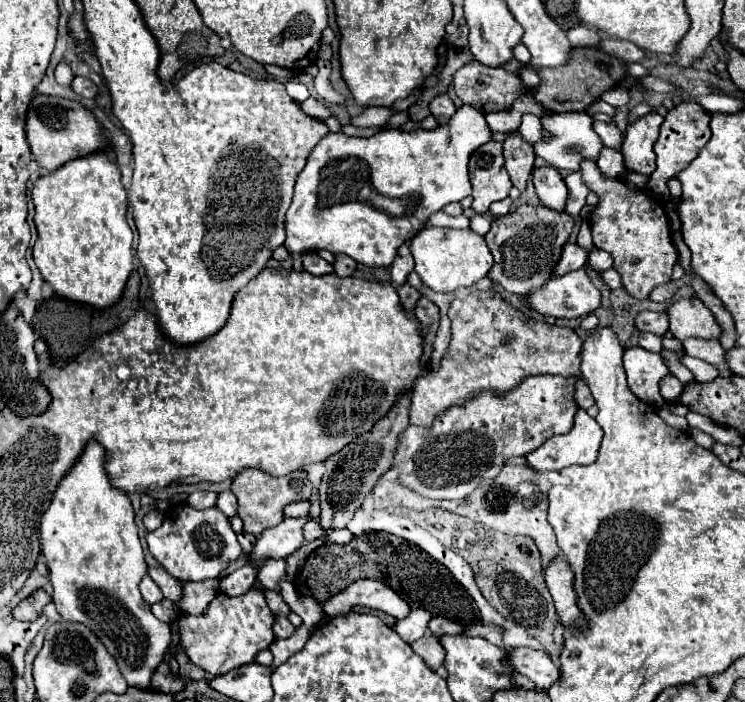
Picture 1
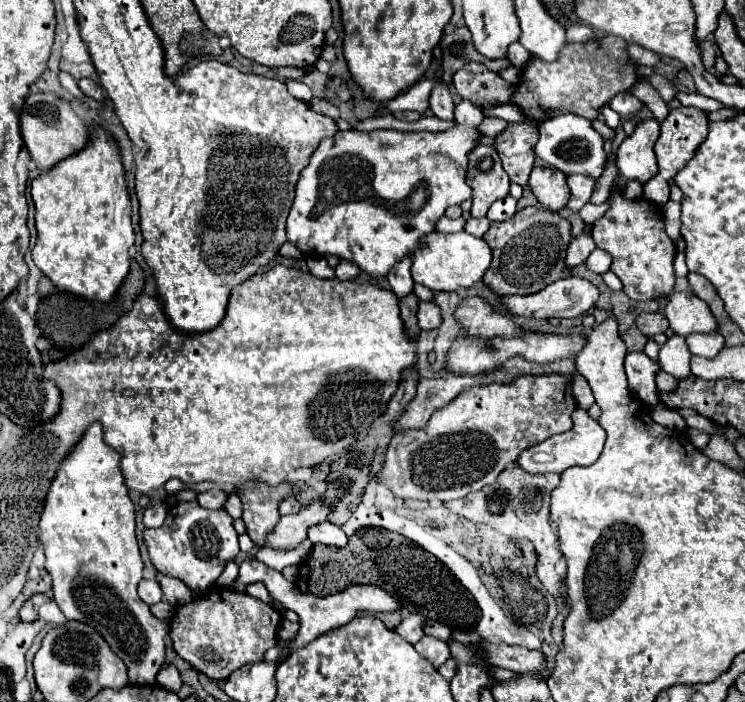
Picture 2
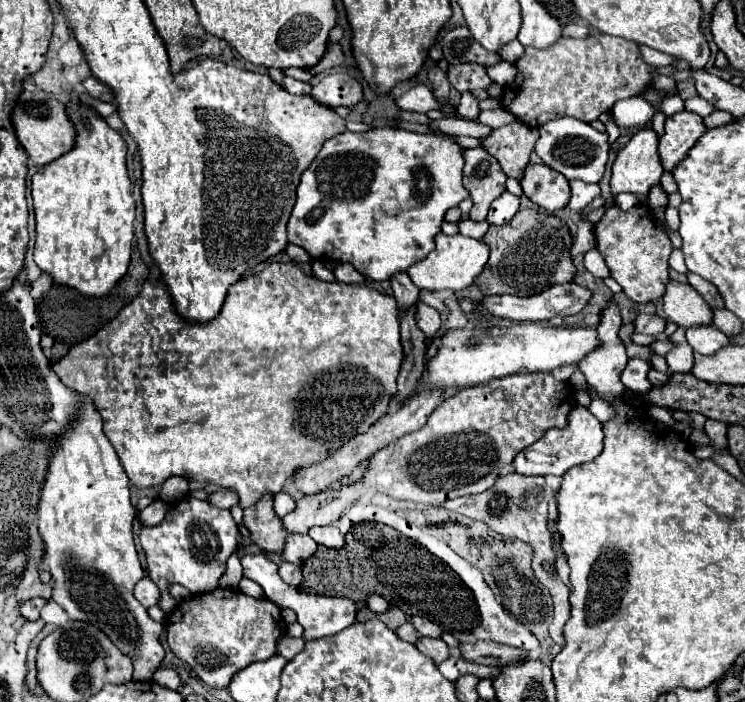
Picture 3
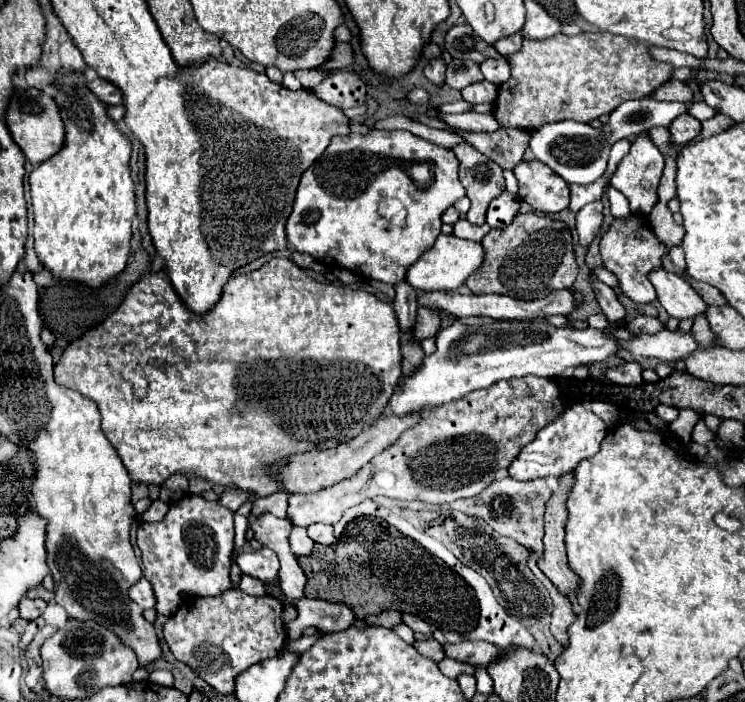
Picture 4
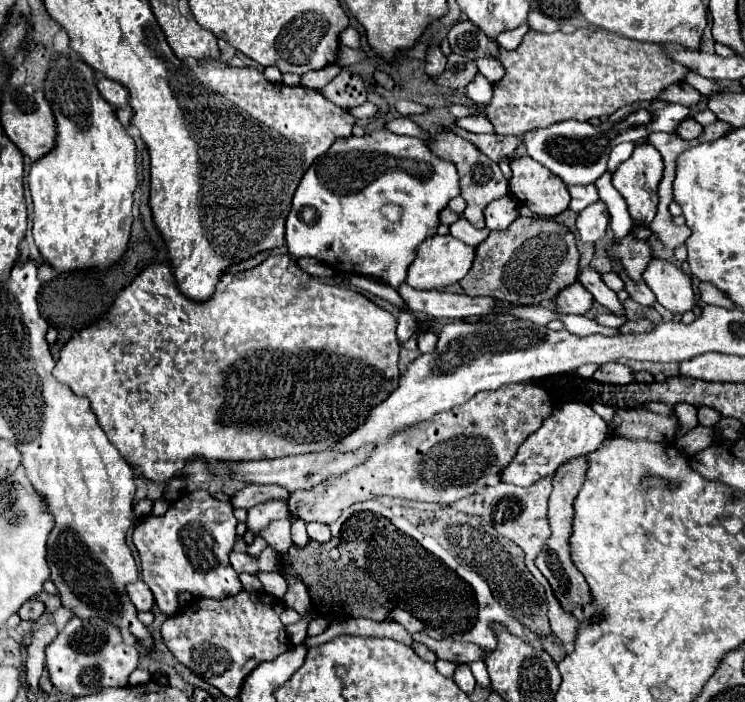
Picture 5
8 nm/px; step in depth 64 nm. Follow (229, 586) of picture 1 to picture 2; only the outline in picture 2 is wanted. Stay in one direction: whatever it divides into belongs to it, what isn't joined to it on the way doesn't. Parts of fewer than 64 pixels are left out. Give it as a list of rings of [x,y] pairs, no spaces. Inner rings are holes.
[[[250,558],[250,560],[244,560],[240,564],[240,574],[238,574],[238,580],[236,580],[236,586],[234,590],[238,592],[244,592],[246,584],[252,584],[252,582],[262,582],[270,596],[274,598],[274,602],[282,604],[284,608],[292,610],[298,614],[300,618],[300,630],[298,630],[298,636],[290,642],[292,650],[296,648],[302,648],[306,646],[308,642],[316,640],[318,636],[330,632],[330,630],[336,630],[344,624],[348,624],[358,610],[368,610],[368,612],[394,612],[394,610],[400,610],[400,602],[396,598],[392,598],[390,594],[386,594],[382,588],[378,586],[350,586],[346,588],[344,592],[340,594],[330,594],[330,596],[314,596],[314,594],[302,594],[292,582],[288,582],[280,572],[268,568],[264,562],[256,560],[256,558]]]

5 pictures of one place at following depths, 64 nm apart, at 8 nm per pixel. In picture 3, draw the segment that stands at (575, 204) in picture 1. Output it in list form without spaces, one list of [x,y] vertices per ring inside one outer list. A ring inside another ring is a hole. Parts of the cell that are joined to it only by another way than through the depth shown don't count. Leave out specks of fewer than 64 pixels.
[[[572,180],[570,182],[570,188],[572,188],[572,198],[568,202],[568,208],[580,212],[586,204],[590,204],[596,196],[600,196],[600,184],[586,184],[586,182],[578,182],[578,180]]]

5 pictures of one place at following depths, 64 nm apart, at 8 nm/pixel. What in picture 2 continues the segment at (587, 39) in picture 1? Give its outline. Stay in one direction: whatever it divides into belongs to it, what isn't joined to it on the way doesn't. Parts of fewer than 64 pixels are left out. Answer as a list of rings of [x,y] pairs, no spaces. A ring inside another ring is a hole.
[[[572,24],[566,30],[566,38],[570,42],[590,42],[590,40],[594,40],[594,30],[586,24]]]

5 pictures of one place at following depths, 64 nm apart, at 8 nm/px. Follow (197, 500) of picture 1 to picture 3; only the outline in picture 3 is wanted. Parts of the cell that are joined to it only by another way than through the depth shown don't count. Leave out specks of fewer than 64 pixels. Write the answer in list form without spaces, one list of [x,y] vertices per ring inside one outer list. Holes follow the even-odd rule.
[[[218,490],[218,492],[210,494],[208,502],[218,506],[218,508],[232,508],[232,506],[236,506],[240,502],[240,498],[238,498],[238,494],[234,490]]]

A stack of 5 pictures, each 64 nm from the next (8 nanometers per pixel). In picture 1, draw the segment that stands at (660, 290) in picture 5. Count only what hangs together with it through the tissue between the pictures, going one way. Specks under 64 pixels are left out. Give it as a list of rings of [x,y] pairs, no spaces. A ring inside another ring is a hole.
[[[680,298],[668,302],[670,332],[678,340],[686,338],[720,338],[720,326],[700,298]]]

